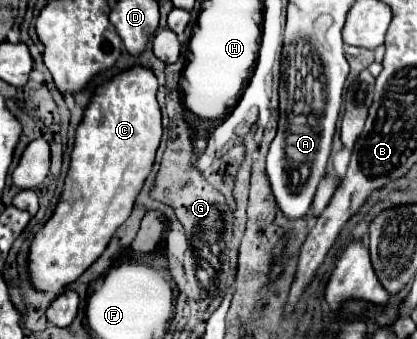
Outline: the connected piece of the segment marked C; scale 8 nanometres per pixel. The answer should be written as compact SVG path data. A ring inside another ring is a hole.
M140 66L122 72L116 78L96 88L94 98L84 112L84 120L76 130L76 144L72 150L72 162L66 174L60 202L52 218L38 230L30 246L28 268L32 284L38 290L60 292L68 282L74 282L104 252L112 234L130 216L134 200L140 194L142 184L152 170L154 154L162 138L162 124L160 124L162 116L160 116L160 106L156 102L156 90L158 90L156 76L152 74L152 70Z

